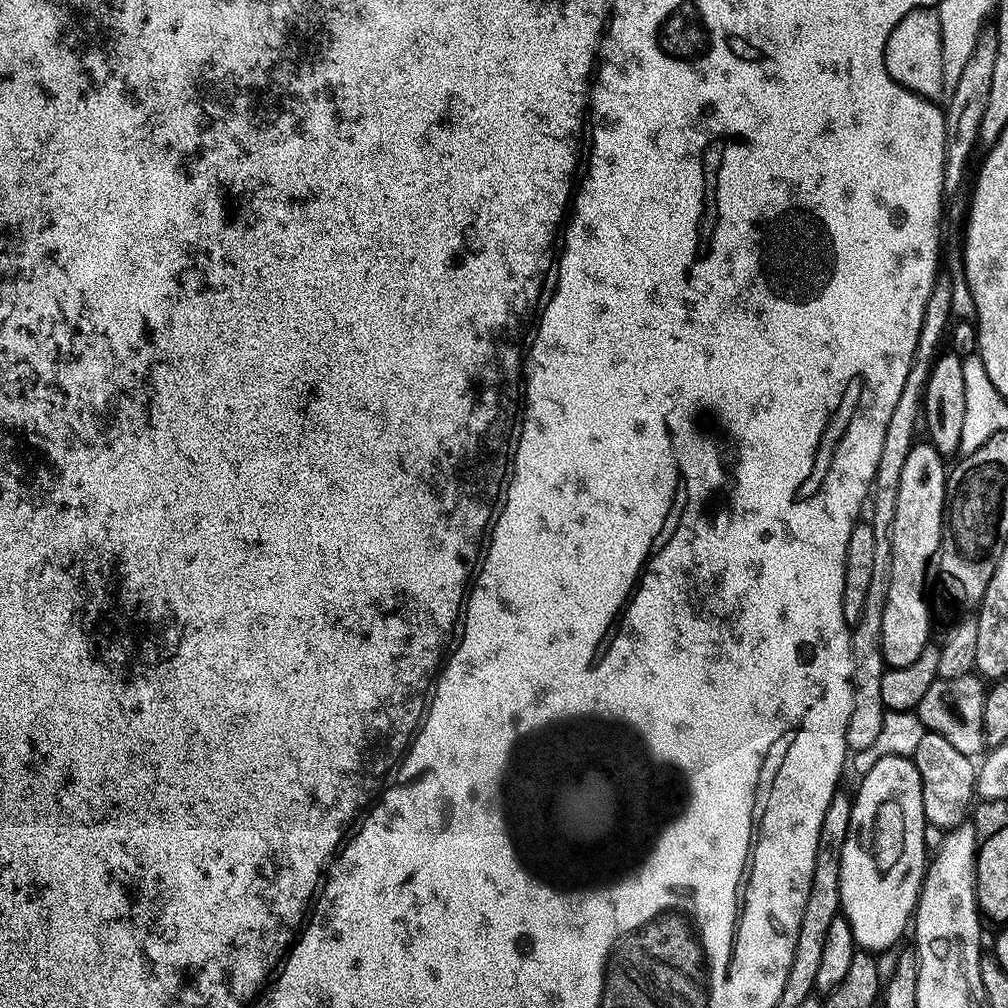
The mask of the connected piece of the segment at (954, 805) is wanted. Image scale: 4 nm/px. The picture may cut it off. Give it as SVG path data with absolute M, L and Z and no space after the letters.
M925 731L922 742L910 758L918 766L918 774L922 778L925 821L931 827L933 824L934 827L940 828L939 830L955 828L969 815L970 805L976 796L978 768L973 757L962 754L953 743L946 742L940 734Z

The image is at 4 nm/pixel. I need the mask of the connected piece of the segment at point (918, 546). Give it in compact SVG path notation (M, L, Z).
M916 442L904 460L899 461L898 473L902 482L898 482L898 502L892 519L892 565L886 590L886 606L882 610L882 638L880 649L885 665L889 669L906 667L913 662L924 647L930 643L928 631L932 620L928 617L928 604L924 601L924 579L928 576L928 563L933 563L940 550L940 536L944 533L944 491L948 485L945 457L929 442Z

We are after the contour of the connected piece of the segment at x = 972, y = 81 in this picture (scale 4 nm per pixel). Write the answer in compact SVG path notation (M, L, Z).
M985 30L980 33L980 37L978 38L978 42L974 46L974 54L970 54L970 59L966 61L966 66L962 69L962 74L958 77L958 82L954 85L951 85L950 94L952 92L952 97L948 100L948 108L947 104L946 107L943 109L944 114L944 129L946 130L946 142L944 143L944 195L945 197L952 198L952 196L956 196L960 192L960 186L964 182L964 170L968 166L968 159L972 156L972 151L978 148L978 141L979 141L979 122L982 121L982 114L985 113L986 109L986 102L989 101L990 95L990 85L993 82L993 67L994 62L997 59L997 47L998 47L998 38L996 37L995 31L992 30Z

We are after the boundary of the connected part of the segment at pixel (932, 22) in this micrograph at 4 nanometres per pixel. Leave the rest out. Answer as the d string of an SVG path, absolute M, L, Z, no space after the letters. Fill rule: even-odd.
M920 7L906 14L890 32L890 37L883 48L883 58L888 76L894 78L904 89L924 99L939 99L938 96L946 90L939 11L935 7Z

